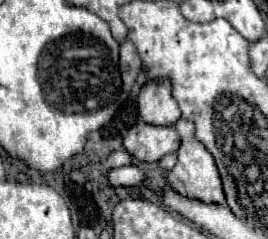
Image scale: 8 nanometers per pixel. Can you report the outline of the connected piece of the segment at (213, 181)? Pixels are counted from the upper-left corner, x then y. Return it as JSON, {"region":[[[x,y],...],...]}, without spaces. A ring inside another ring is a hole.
{"region":[[[179,119],[175,123],[175,129],[177,133],[181,135],[181,147],[177,151],[179,159],[177,159],[177,165],[169,171],[167,175],[167,183],[169,187],[173,187],[177,193],[181,195],[187,195],[187,197],[197,197],[201,201],[207,201],[207,203],[225,203],[225,195],[223,195],[223,187],[221,187],[221,177],[219,177],[219,171],[215,167],[215,161],[213,161],[213,155],[205,149],[203,143],[199,143],[195,137],[193,137],[193,123],[187,121],[187,119]]]}

